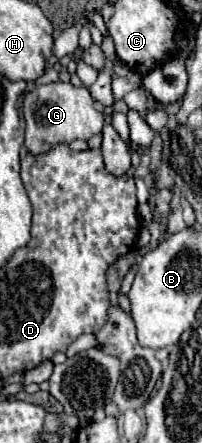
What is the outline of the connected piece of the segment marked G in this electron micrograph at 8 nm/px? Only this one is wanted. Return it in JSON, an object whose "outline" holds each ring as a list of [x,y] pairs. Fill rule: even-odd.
{"outline":[[[50,82],[44,86],[36,86],[26,94],[22,102],[22,112],[26,120],[26,150],[30,154],[46,154],[58,144],[70,144],[74,140],[90,140],[94,134],[102,132],[104,114],[92,106],[90,92],[82,88],[74,88],[66,82]]]}

